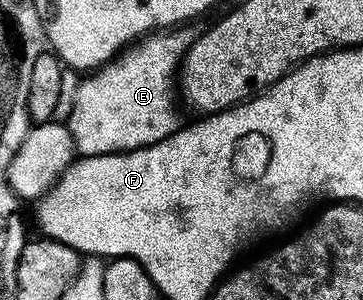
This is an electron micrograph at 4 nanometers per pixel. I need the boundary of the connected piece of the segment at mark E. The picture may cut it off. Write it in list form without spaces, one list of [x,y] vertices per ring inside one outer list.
[[[166,28],[161,32],[151,32],[135,41],[133,44],[121,51],[113,60],[106,63],[105,66],[99,67],[94,73],[87,75],[86,80],[82,81],[76,90],[76,96],[70,110],[70,116],[66,119],[66,127],[73,136],[75,151],[86,157],[88,155],[100,154],[116,154],[126,153],[129,150],[136,150],[140,147],[151,146],[153,142],[164,140],[175,130],[179,129],[180,121],[178,122],[178,106],[174,103],[174,94],[176,98],[176,71],[181,67],[182,60],[186,56],[186,49],[190,47],[192,41],[192,34],[189,34],[189,29],[186,28]]]

